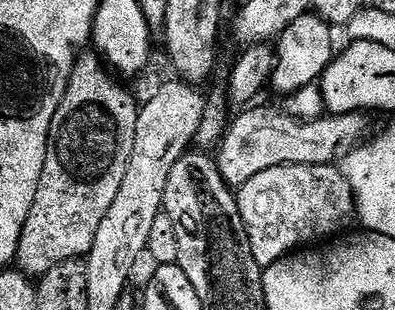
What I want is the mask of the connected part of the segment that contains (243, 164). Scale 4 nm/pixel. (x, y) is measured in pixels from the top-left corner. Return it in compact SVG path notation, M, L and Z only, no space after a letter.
M251 105L238 119L229 123L225 137L216 148L220 176L231 186L240 188L260 172L281 166L328 166L346 157L367 137L365 113L330 114L303 120L281 109Z

